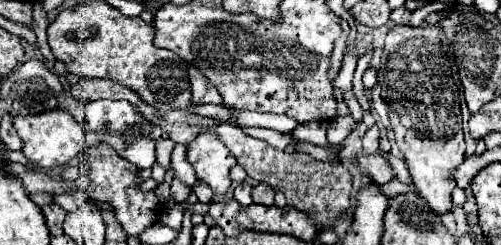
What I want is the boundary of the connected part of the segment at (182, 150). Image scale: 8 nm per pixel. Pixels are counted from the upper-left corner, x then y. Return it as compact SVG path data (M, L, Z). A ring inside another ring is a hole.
M176 145L174 147L174 153L172 153L172 167L174 167L174 177L184 181L186 185L194 185L196 181L196 175L194 175L194 169L192 165L188 163L186 159L186 145Z

